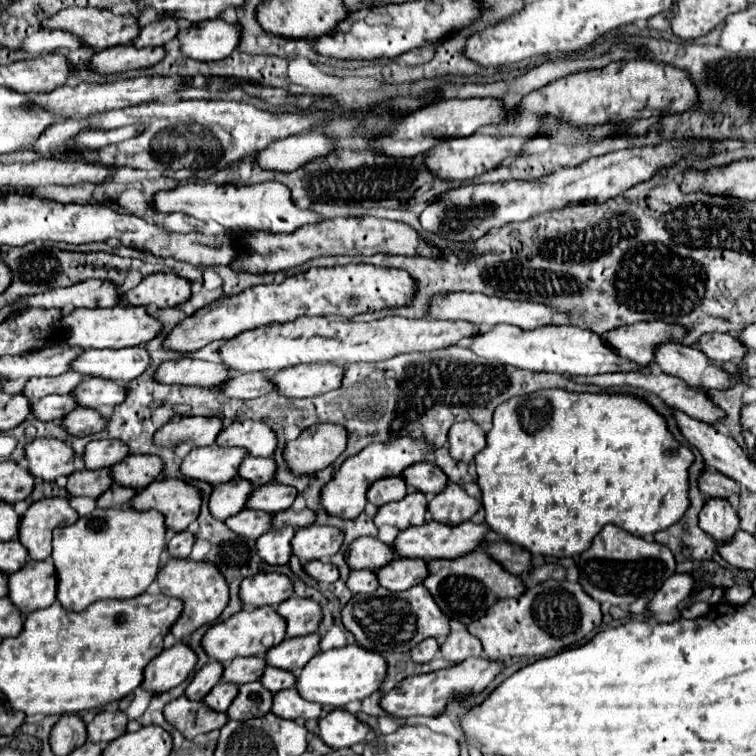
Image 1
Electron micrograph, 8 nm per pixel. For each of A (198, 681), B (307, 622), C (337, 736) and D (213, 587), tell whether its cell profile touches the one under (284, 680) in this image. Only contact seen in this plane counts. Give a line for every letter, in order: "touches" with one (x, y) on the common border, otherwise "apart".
A: apart
B: apart
C: apart
D: apart

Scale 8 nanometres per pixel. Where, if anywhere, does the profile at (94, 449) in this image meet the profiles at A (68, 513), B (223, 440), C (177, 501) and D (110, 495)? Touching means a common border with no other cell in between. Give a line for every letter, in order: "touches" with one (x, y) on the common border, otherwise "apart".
A: apart
B: apart
C: apart
D: apart

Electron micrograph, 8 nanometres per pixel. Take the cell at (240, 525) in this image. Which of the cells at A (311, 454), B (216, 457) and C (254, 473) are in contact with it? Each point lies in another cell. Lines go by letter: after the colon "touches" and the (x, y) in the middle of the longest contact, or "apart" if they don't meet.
A: apart
B: apart
C: apart

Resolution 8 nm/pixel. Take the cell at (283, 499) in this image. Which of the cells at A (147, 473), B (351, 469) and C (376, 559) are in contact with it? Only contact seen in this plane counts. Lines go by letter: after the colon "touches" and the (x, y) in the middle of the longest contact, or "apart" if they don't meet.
A: apart
B: apart
C: apart

